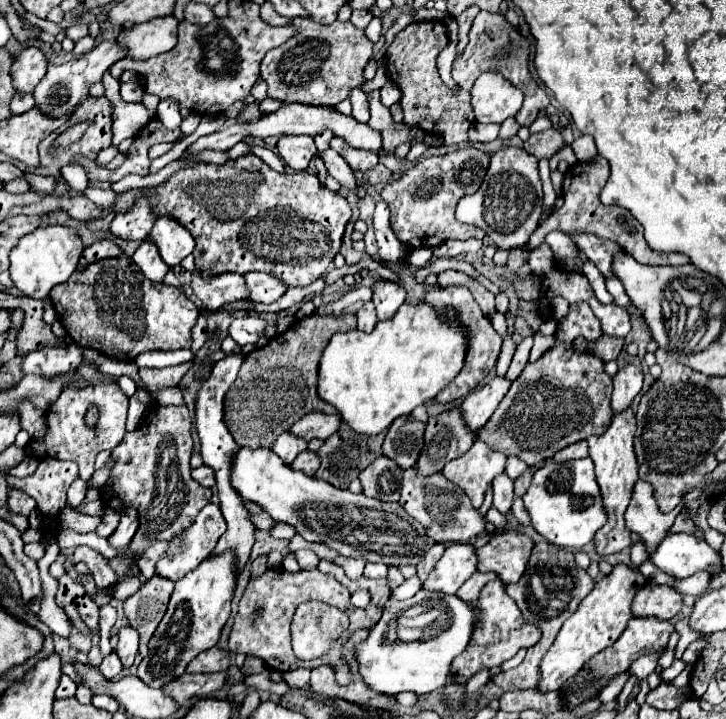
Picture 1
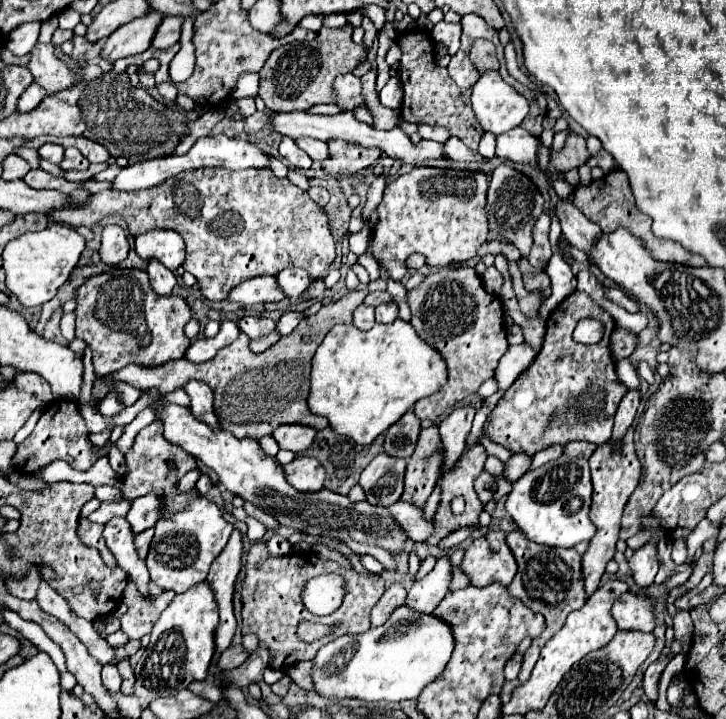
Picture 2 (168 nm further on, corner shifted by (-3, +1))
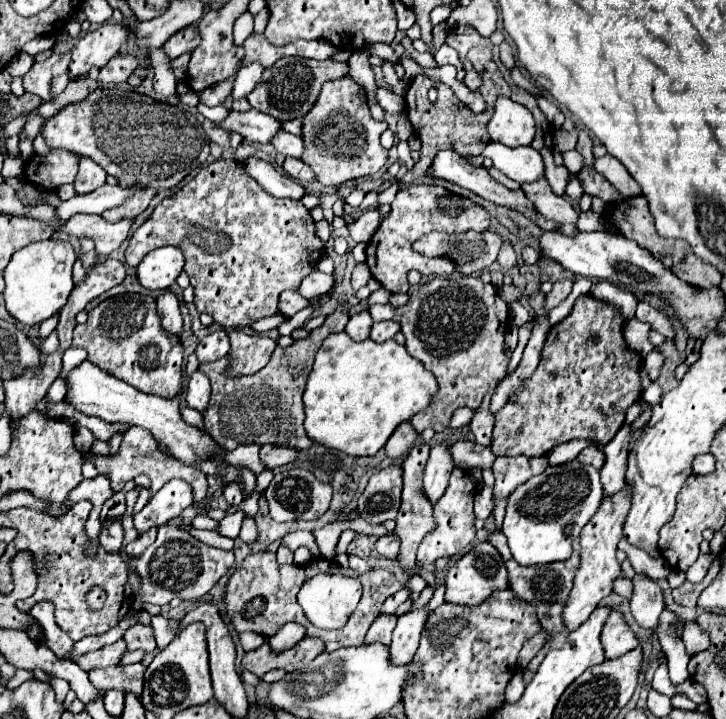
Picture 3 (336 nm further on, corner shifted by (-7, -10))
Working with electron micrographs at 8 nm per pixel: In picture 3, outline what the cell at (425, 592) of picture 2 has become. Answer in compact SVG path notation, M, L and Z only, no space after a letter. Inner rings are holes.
M416 608L398 618L398 626L394 628L390 644L390 656L394 664L406 664L414 658L422 636L422 628L428 620L426 616L430 616L426 608Z

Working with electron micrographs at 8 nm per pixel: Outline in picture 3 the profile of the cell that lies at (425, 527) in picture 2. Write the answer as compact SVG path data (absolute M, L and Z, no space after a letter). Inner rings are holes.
M394 532L380 536L376 542L376 550L378 550L378 554L382 554L386 558L396 558L400 552L400 538Z

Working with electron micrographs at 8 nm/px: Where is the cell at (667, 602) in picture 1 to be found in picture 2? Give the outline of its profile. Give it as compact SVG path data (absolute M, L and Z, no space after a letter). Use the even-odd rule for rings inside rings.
M622 593L618 601L612 605L612 619L618 625L618 631L644 631L650 633L654 629L654 607L650 597Z

